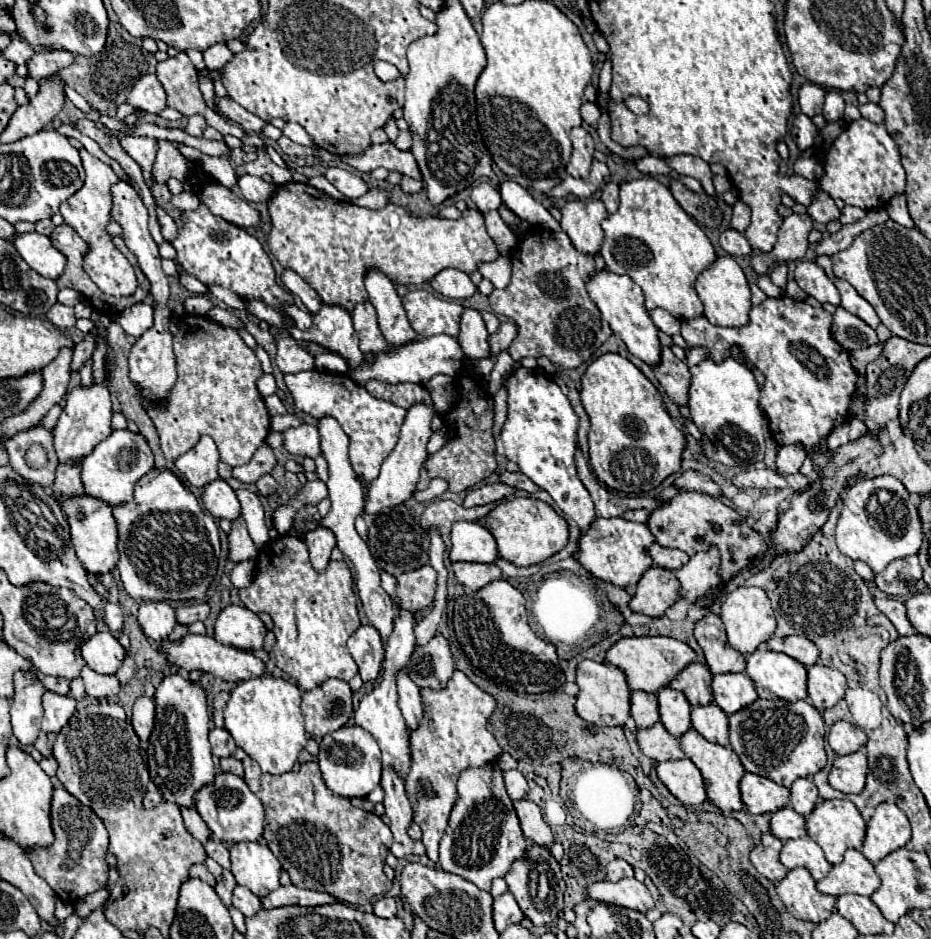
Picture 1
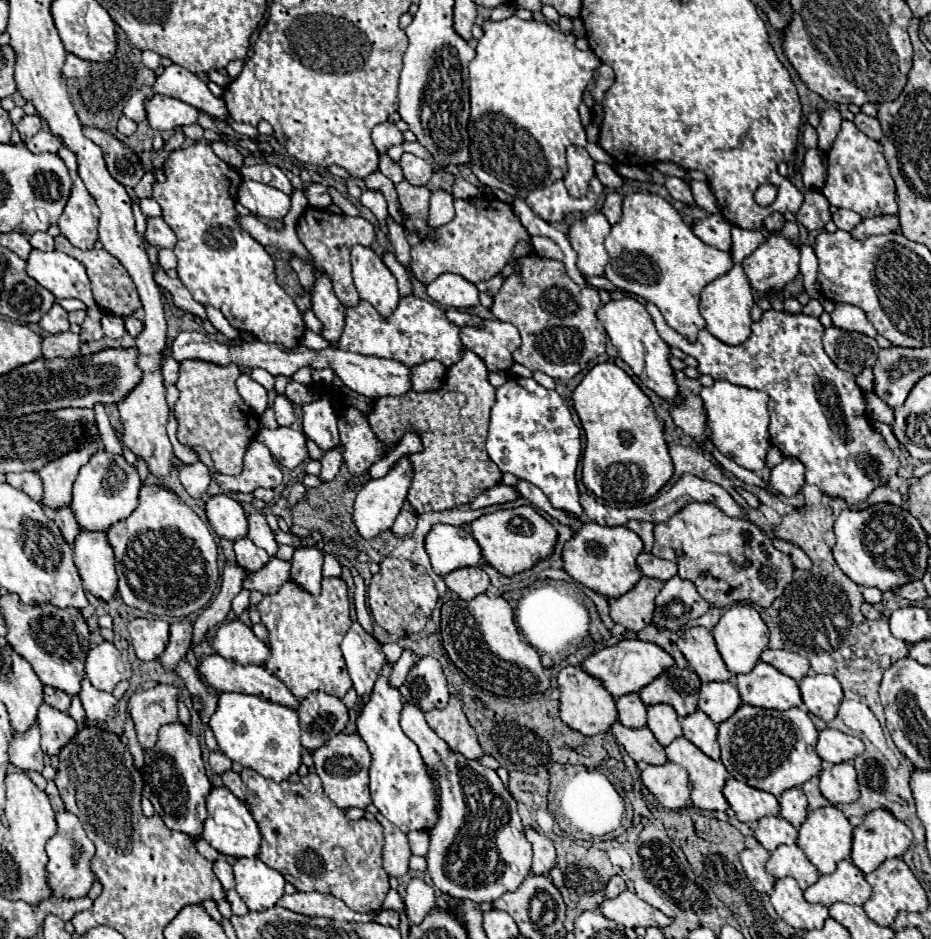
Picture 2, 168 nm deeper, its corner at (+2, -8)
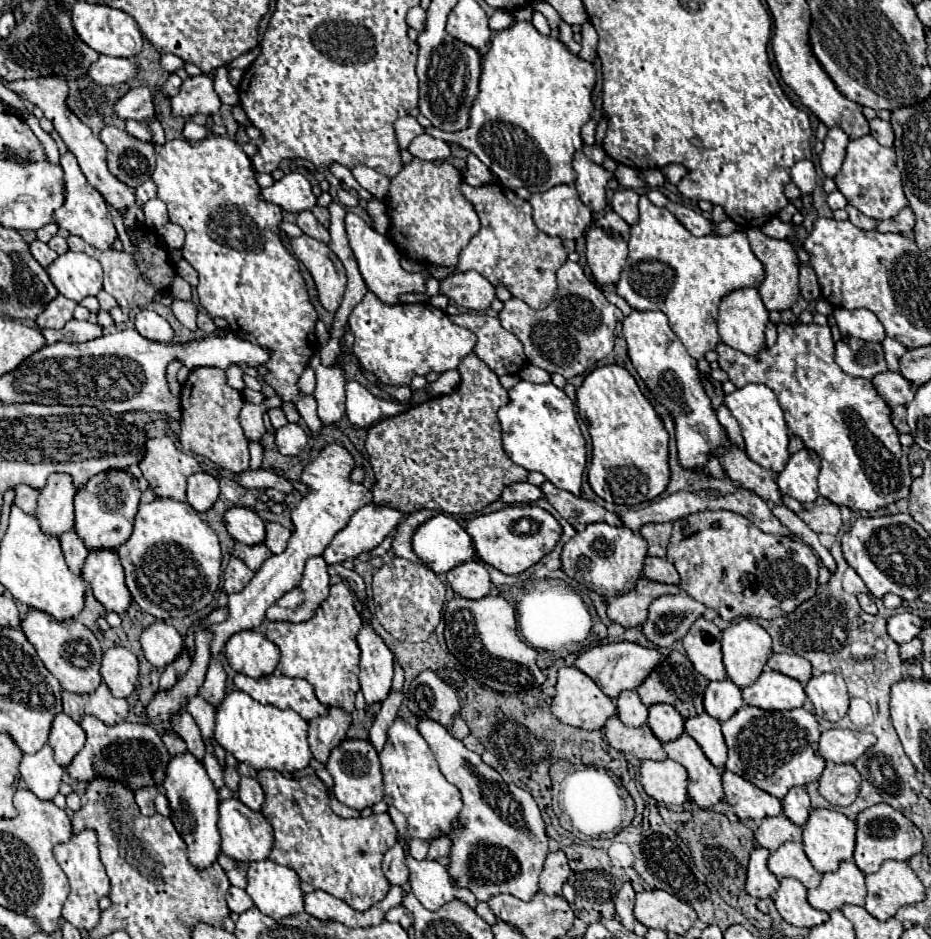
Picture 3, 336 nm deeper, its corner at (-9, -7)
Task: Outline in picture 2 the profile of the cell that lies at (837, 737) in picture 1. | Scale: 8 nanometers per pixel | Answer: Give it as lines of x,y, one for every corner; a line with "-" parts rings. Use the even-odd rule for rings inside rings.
826,728
818,736
816,752
822,760
830,764
840,764
846,760
854,760
858,754
864,752
864,742
856,736
848,736
840,730

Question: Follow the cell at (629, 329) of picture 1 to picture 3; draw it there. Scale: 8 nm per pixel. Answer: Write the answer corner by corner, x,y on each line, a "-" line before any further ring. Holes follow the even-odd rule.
633,311
629,317
623,319
623,337
627,341
629,359
635,371
653,393
655,401
667,407
669,415
675,421
679,465
709,475
707,457
715,455
717,449
729,449
731,441
717,421
711,399
701,385
697,361
687,353
683,343
671,331
667,315
659,311

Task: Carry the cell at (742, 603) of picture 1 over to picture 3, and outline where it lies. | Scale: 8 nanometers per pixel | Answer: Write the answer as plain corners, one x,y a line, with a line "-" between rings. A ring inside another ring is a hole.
739,619
723,631
721,651
727,677
745,689
757,681
771,657
771,637
755,621

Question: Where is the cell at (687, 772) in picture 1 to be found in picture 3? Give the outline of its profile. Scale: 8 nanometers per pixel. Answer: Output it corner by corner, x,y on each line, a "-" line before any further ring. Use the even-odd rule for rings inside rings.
641,761
639,781
649,797
665,805
681,805
687,797
687,771
671,761

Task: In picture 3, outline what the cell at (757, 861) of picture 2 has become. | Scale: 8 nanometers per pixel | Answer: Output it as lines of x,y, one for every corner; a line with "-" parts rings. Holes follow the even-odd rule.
755,847
751,851
751,859
747,865
747,881
745,889
751,893
751,897
765,899
773,897
773,893
779,889
779,879
767,869
767,859
769,851
763,847

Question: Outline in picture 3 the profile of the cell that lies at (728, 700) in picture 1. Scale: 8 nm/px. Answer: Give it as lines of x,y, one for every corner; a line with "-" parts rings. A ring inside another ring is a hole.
729,679
707,685
707,707
705,711
717,721
727,721
739,707
743,707
741,689

